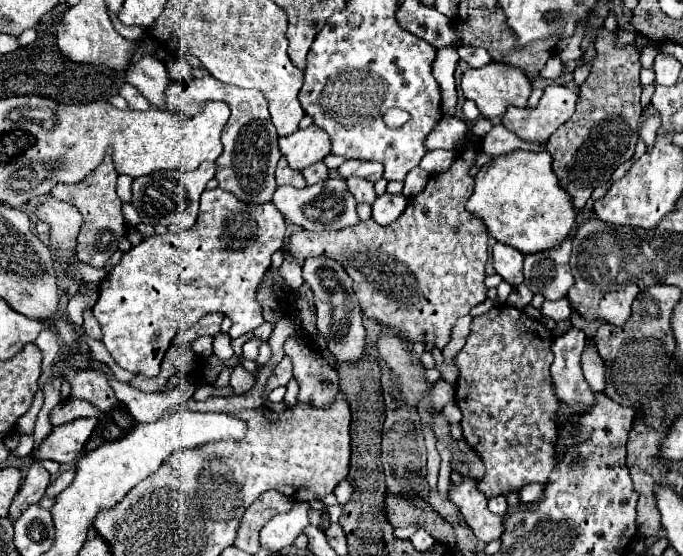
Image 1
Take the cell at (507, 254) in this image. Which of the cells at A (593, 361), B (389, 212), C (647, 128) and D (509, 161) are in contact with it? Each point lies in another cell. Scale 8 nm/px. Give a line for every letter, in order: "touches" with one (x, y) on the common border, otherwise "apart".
A: apart
B: apart
C: apart
D: touches (512, 246)

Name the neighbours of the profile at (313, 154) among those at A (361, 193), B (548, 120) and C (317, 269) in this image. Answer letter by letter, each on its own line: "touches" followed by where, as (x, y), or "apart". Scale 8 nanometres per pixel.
A: apart
B: apart
C: apart

